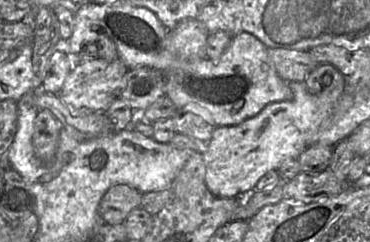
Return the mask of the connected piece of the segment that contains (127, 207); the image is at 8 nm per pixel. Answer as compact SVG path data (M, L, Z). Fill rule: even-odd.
M118 184L110 187L101 199L99 213L108 224L123 224L129 214L141 207L142 193L135 188Z

